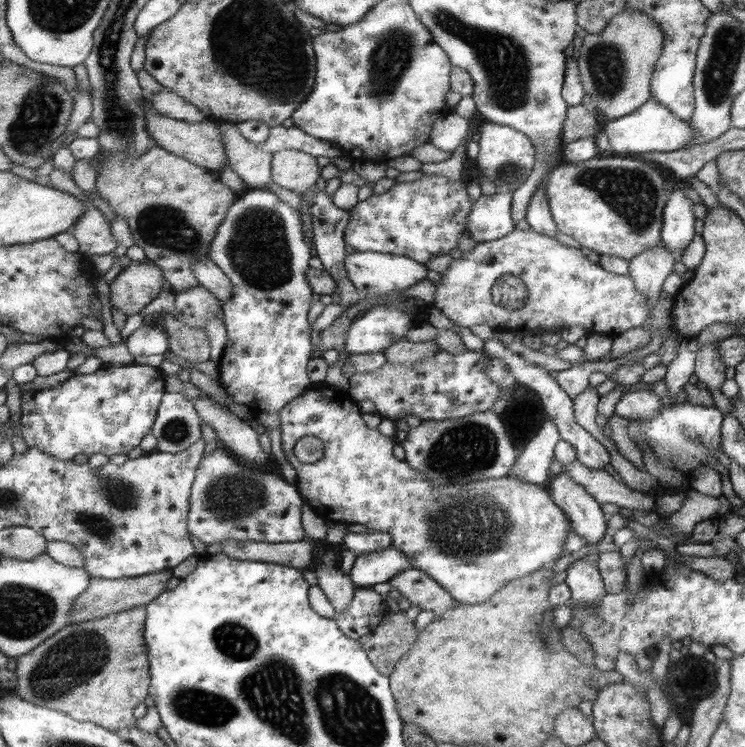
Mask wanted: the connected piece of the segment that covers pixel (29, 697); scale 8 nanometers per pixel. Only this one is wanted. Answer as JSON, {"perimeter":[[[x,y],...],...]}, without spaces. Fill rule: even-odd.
{"perimeter":[[[145,606],[136,607],[125,610],[116,614],[111,614],[104,618],[92,619],[83,621],[78,624],[71,623],[64,626],[63,629],[55,633],[53,636],[46,638],[42,644],[35,646],[29,653],[18,656],[14,662],[16,667],[15,672],[15,687],[13,688],[19,698],[25,702],[34,703],[35,706],[50,707],[51,710],[58,710],[70,715],[77,722],[92,722],[97,726],[105,727],[107,730],[116,731],[120,728],[134,726],[135,718],[133,718],[133,708],[137,704],[141,704],[145,700],[145,696],[149,694],[150,688],[150,673],[149,673],[149,652],[146,650],[145,638],[143,631],[145,629],[146,611]]]}

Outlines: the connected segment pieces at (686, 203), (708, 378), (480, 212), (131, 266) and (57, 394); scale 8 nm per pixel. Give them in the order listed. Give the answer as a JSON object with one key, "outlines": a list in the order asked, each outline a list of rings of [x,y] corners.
{"outlines":[[[[673,188],[663,209],[662,239],[663,243],[678,261],[685,245],[691,244],[693,238],[693,202],[683,195],[681,189]]],[[[708,342],[698,348],[697,356],[694,360],[694,371],[696,380],[703,382],[705,388],[710,390],[720,390],[724,383],[725,375],[722,362],[716,353],[716,342]]],[[[512,191],[481,194],[474,200],[472,212],[468,216],[468,228],[471,241],[477,243],[503,238],[514,229],[514,221],[510,217]]],[[[148,259],[145,262],[129,261],[123,267],[122,272],[109,283],[111,308],[117,308],[127,317],[137,314],[145,304],[149,304],[149,300],[157,298],[157,294],[161,292],[161,286],[163,286],[163,277],[159,267]]],[[[103,364],[89,374],[74,373],[68,379],[47,389],[23,391],[19,432],[27,447],[37,447],[56,459],[73,459],[75,454],[125,454],[135,448],[144,434],[150,432],[162,400],[164,375],[158,367],[135,364]]]]}

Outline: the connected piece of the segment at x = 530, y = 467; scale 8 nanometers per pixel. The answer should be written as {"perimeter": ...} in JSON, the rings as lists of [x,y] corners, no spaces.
{"perimeter":[[[544,416],[541,427],[523,446],[510,475],[527,484],[547,484],[551,476],[548,467],[554,459],[553,448],[559,439],[556,424]]]}

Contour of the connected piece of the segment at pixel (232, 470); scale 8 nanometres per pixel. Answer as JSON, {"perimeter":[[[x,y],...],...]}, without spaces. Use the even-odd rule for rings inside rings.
{"perimeter":[[[221,444],[203,455],[195,470],[190,492],[187,531],[199,543],[208,546],[227,540],[268,544],[304,540],[299,522],[299,492],[293,483],[287,482],[273,470],[255,470],[255,467],[241,464]]]}

